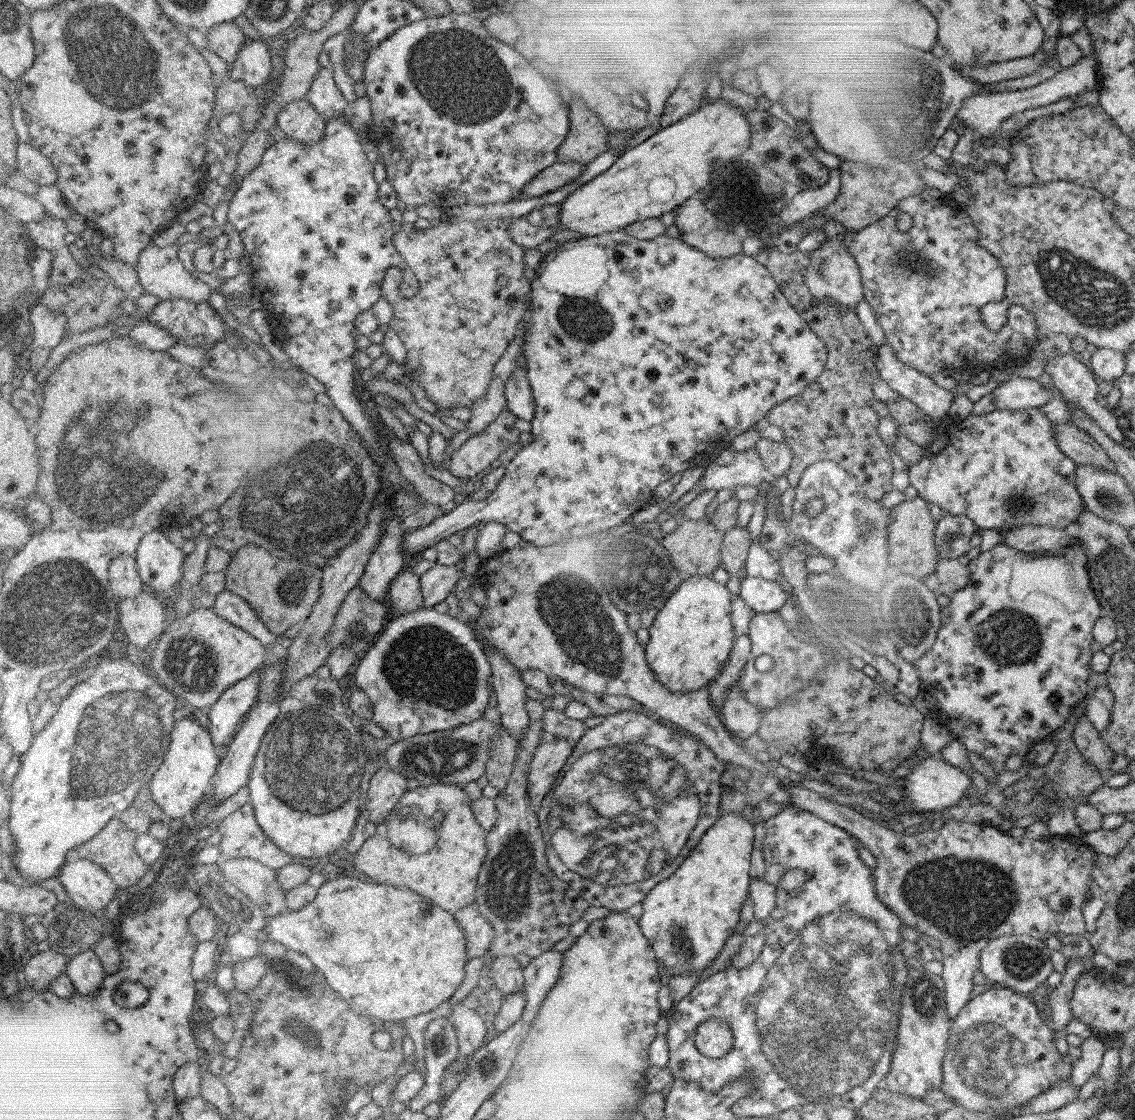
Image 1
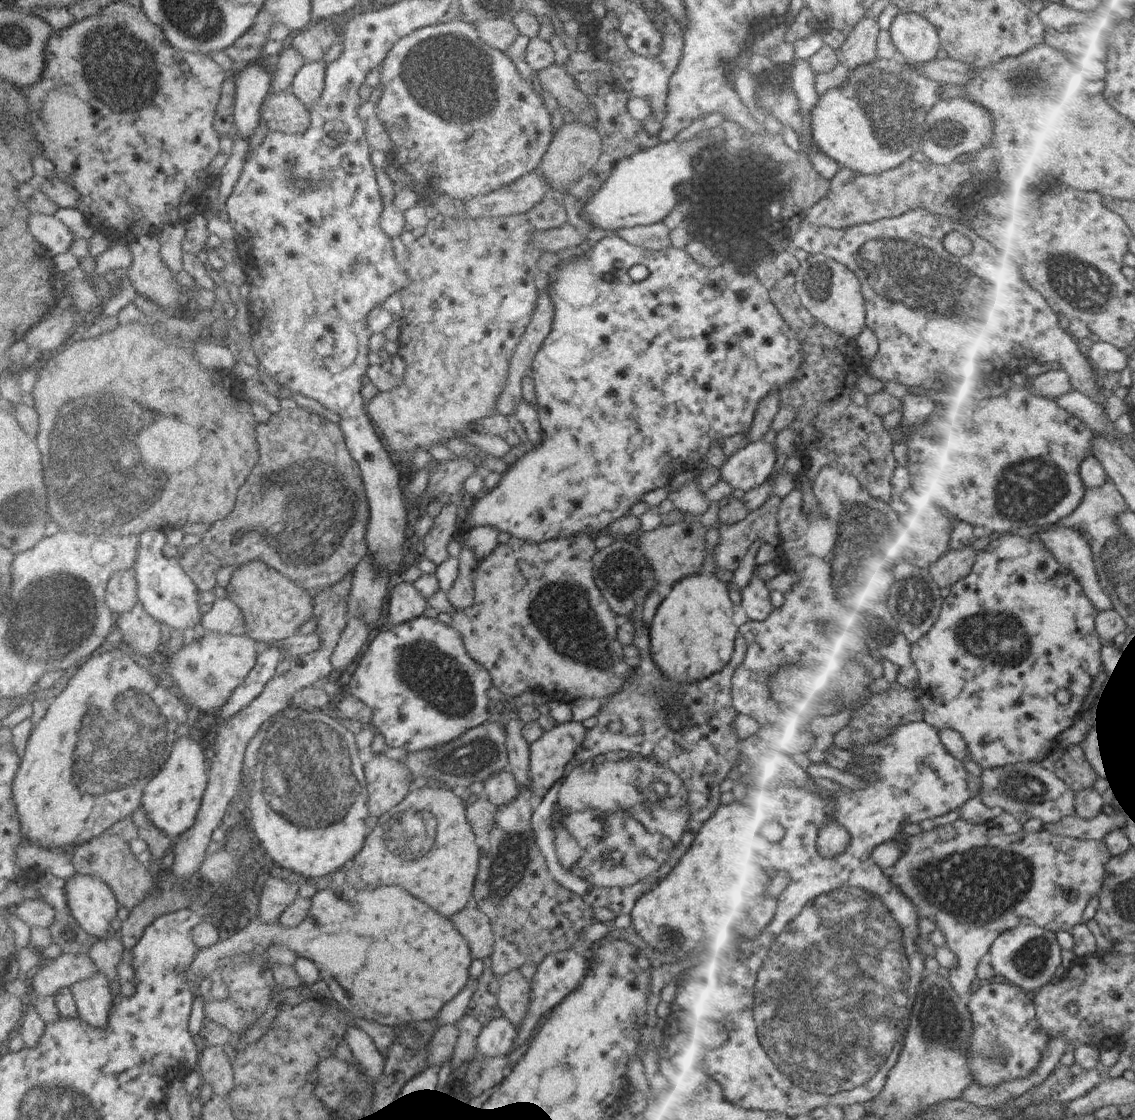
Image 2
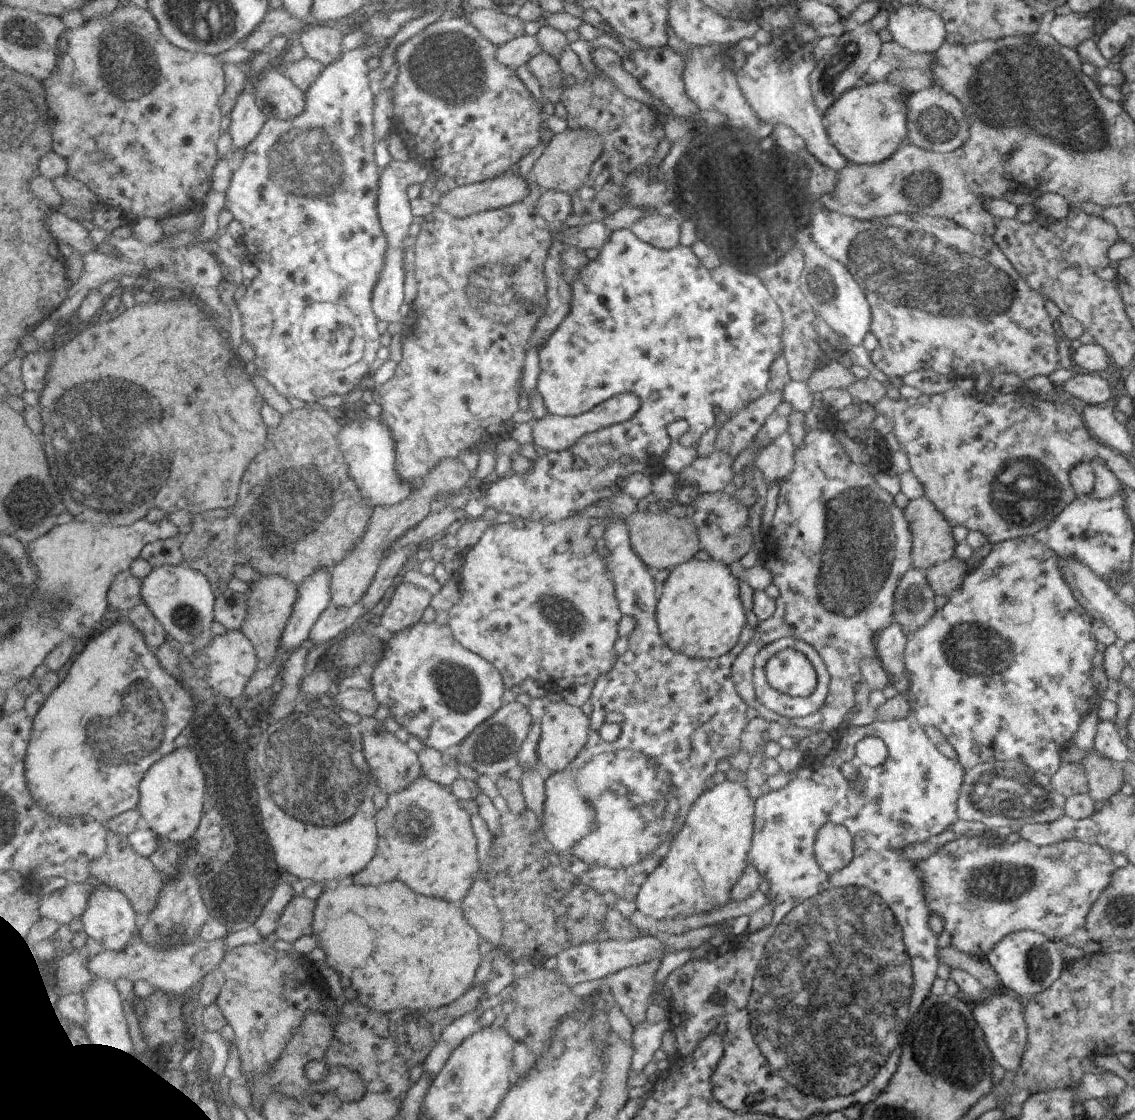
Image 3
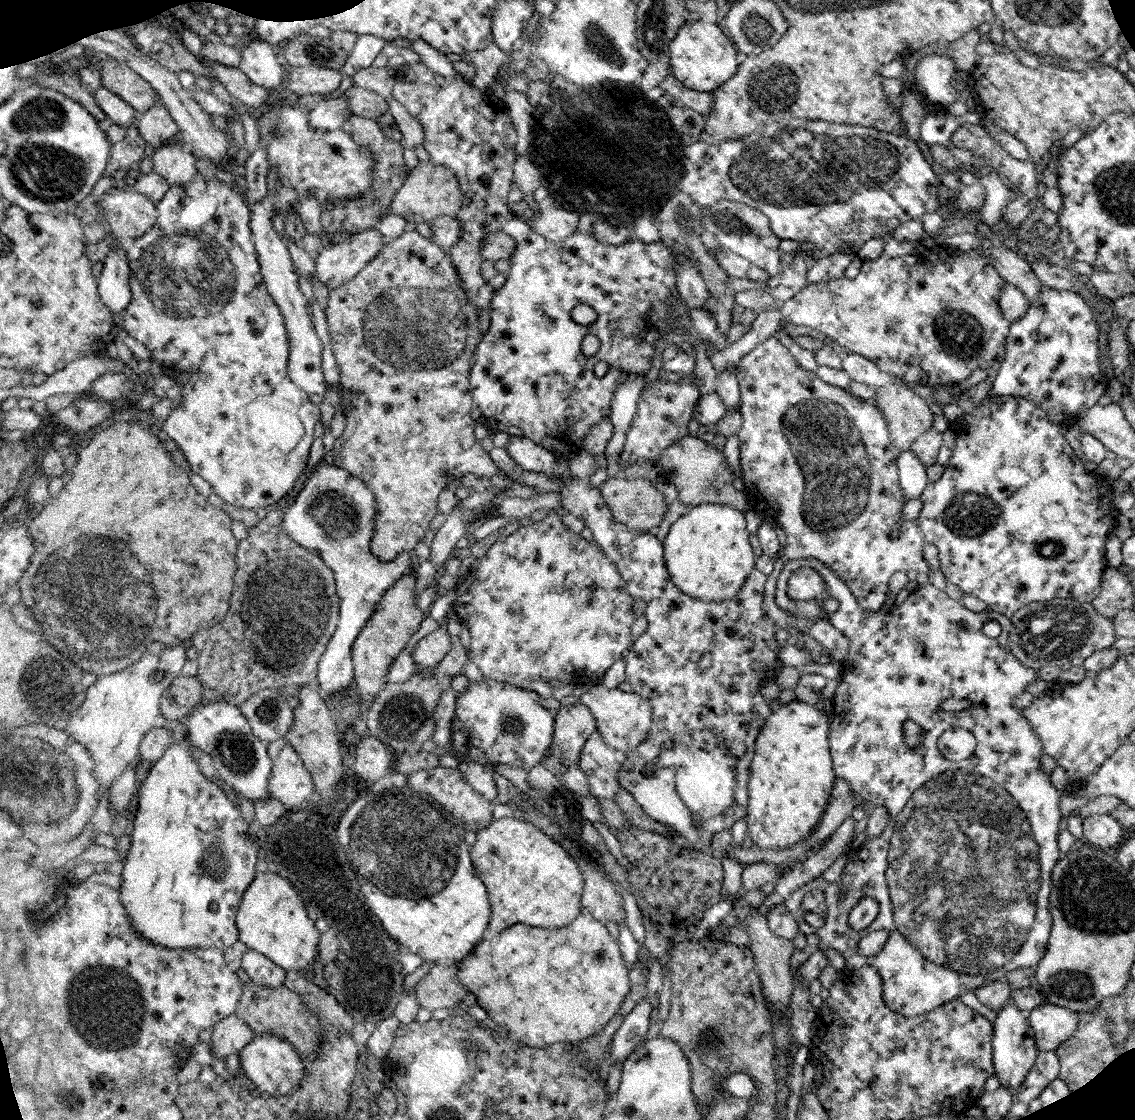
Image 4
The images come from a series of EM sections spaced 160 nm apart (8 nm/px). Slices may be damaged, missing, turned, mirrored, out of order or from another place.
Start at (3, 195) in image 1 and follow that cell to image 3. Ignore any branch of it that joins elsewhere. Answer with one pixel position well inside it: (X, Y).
(67, 229)

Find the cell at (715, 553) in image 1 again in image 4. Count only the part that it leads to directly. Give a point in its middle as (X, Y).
(641, 505)

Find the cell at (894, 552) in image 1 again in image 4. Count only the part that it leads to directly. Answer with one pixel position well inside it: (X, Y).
(910, 418)

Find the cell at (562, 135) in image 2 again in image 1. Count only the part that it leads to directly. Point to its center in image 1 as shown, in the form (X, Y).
(588, 139)

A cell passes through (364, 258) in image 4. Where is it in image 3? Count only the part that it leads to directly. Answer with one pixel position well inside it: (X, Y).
(498, 193)

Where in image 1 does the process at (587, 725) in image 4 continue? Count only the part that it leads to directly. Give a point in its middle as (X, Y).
(459, 757)

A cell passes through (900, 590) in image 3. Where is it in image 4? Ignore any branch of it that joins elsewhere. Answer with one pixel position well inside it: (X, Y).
(913, 474)

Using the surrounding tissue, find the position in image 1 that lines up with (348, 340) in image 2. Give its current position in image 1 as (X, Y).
(351, 333)

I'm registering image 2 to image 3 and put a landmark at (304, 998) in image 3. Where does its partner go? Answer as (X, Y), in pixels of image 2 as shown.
(301, 1005)

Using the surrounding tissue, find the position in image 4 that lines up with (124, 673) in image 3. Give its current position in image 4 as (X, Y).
(188, 816)

